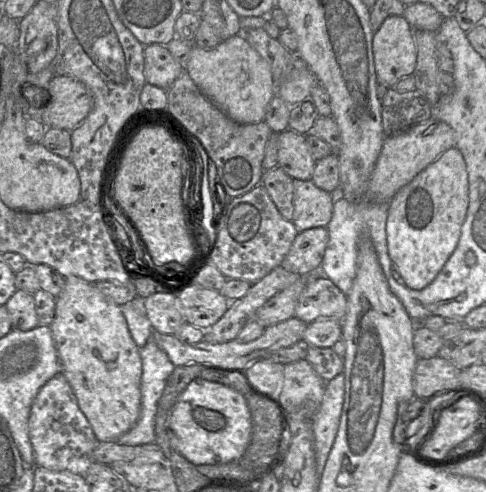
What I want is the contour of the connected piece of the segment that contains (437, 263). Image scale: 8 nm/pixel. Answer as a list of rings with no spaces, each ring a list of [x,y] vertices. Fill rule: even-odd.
[[[452,147],[418,173],[390,200],[386,224],[387,246],[403,283],[422,290],[431,284],[454,252],[469,206],[469,177],[461,151]]]

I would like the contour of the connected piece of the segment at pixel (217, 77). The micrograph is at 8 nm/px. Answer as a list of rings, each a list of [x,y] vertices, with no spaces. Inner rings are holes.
[[[242,33],[221,41],[215,48],[209,50],[193,45],[185,70],[202,94],[234,122],[239,124],[264,122],[267,106],[275,96],[275,83],[270,66],[250,46]]]

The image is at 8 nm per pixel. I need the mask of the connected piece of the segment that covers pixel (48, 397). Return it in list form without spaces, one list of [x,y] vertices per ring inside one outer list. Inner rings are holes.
[[[61,372],[38,392],[31,406],[28,427],[36,466],[83,476],[94,462],[92,452],[97,446],[97,439],[78,406],[71,386]]]

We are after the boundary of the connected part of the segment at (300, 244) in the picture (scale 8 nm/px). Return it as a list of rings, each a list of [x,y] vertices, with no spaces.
[[[326,227],[299,232],[280,266],[298,276],[320,274],[320,265],[328,241],[329,234]]]

